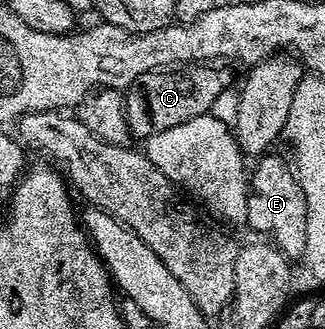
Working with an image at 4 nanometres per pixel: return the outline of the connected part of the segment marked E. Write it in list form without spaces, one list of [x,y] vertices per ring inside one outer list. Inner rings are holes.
[[[267,152],[257,159],[258,167],[248,178],[248,216],[245,225],[255,230],[255,235],[269,240],[291,260],[301,259],[306,253],[306,197],[293,165],[290,166],[275,152]]]

